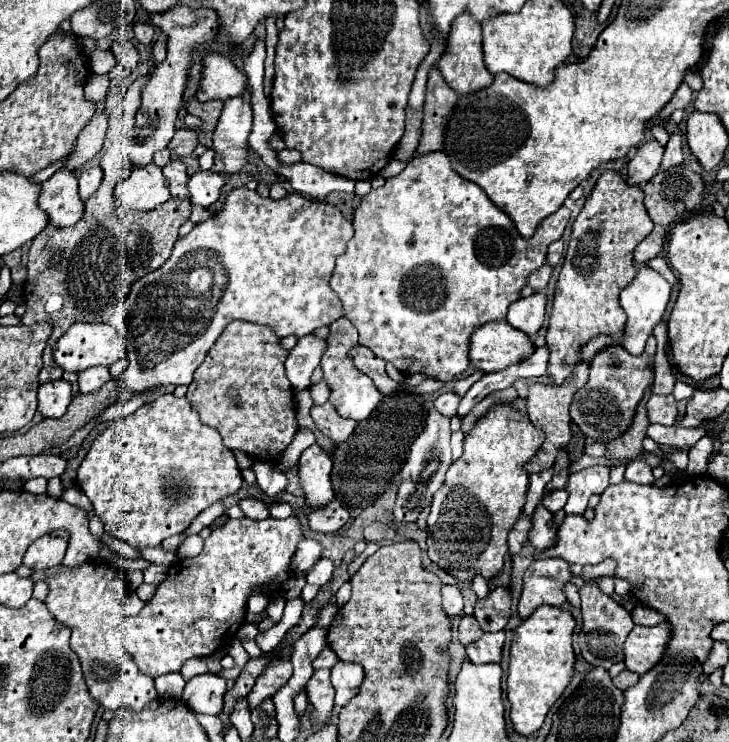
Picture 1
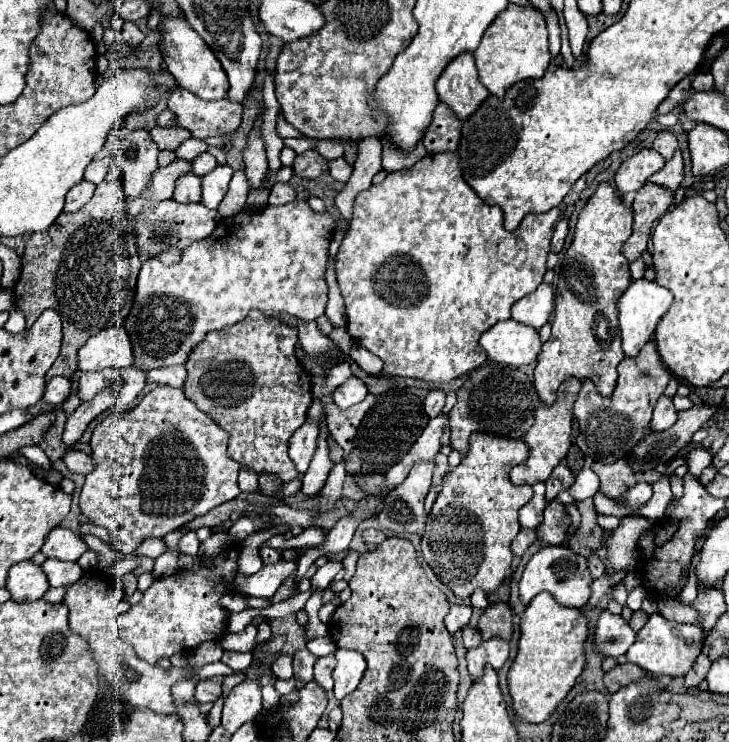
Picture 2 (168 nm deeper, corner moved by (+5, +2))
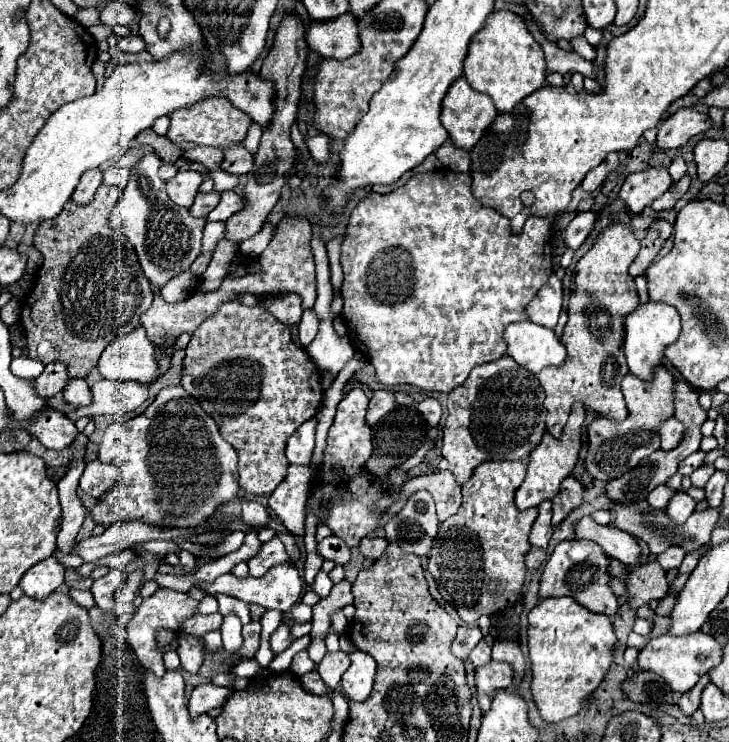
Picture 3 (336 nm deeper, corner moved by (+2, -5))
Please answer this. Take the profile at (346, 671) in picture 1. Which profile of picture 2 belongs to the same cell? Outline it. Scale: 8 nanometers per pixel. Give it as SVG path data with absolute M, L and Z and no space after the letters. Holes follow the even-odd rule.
M337 650L337 666L333 670L333 680L335 680L335 688L333 694L337 700L343 700L349 692L353 692L367 668L365 658L359 652L349 652L349 650Z

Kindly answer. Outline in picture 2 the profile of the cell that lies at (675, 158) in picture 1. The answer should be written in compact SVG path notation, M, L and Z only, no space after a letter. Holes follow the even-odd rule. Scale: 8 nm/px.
M675 150L673 158L665 162L665 166L655 172L651 178L651 182L659 184L659 186L665 186L669 190L677 190L681 180L683 180L683 158L681 158L681 150Z

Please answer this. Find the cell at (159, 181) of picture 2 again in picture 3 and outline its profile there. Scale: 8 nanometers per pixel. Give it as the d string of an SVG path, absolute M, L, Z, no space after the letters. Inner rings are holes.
M178 171L172 181L166 183L166 191L176 205L190 207L202 183L202 175L196 171Z

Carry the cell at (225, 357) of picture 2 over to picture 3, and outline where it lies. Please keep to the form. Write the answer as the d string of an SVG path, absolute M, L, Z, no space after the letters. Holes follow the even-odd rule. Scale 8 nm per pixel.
M240 301L220 305L220 309L196 329L186 347L182 387L200 401L208 415L214 417L222 437L236 449L240 489L252 495L270 495L284 481L290 465L284 455L286 441L306 419L318 413L324 399L320 369L306 349L292 341L290 329L266 309L246 307Z

